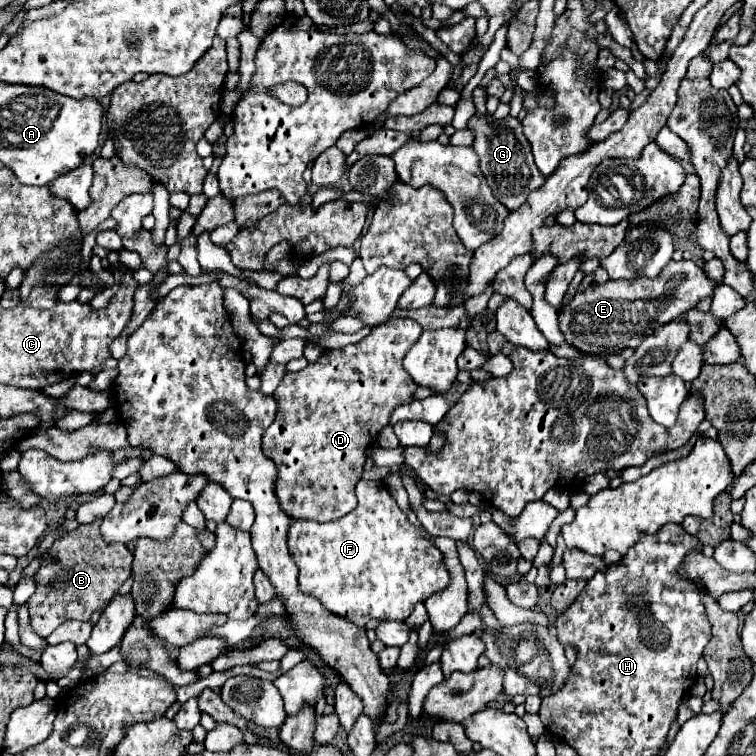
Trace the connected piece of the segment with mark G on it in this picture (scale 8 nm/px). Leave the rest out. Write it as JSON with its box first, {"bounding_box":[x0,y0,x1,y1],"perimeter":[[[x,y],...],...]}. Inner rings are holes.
{"bounding_box":[467,111,545,211],"perimeter":[[[485,111],[483,115],[473,113],[473,117],[467,121],[467,129],[475,135],[473,149],[479,155],[479,167],[483,169],[487,185],[509,211],[519,209],[519,205],[523,205],[527,199],[527,193],[531,193],[531,189],[539,189],[539,185],[545,181],[533,161],[531,145],[523,135],[521,121],[511,115],[495,121],[493,113]]]}

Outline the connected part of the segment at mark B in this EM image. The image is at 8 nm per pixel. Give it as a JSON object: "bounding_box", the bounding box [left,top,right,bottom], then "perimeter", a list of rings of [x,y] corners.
{"bounding_box":[27,521,133,639],"perimeter":[[[99,521],[80,524],[75,531],[67,533],[63,539],[55,541],[53,547],[43,553],[41,567],[35,573],[37,589],[27,601],[31,629],[47,639],[47,635],[69,619],[89,621],[91,615],[101,609],[115,591],[121,589],[131,573],[133,555],[123,543],[105,543],[99,537]]]}

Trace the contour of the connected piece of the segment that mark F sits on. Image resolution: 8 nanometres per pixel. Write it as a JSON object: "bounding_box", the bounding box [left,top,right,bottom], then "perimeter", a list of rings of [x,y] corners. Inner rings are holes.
{"bounding_box":[289,479,451,627],"perimeter":[[[361,479],[355,491],[359,505],[345,517],[329,523],[295,519],[289,527],[289,551],[299,567],[299,591],[319,599],[327,611],[355,623],[357,627],[365,627],[369,619],[405,621],[417,601],[425,601],[451,583],[445,555],[417,533],[415,525],[399,509],[385,485]]]}

